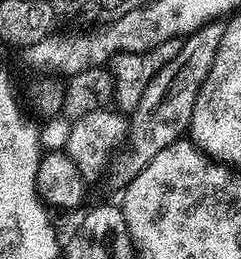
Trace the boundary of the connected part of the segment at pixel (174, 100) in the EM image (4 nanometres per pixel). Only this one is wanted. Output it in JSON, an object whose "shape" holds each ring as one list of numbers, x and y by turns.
{"shape":[[217,21,208,23,193,35,184,39,182,49,174,61,167,63,161,71,146,85,146,93,142,93,142,101,138,101,138,109,127,116,128,131,126,142,112,155,106,166,106,179,112,187,123,189,128,186,166,145,178,141,188,131,194,111,194,101,198,89,202,89,202,81,210,73,210,65,214,65,214,57,218,53,218,45,222,45,225,24]]}

